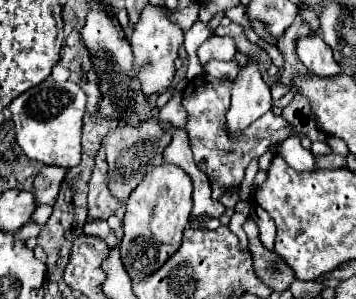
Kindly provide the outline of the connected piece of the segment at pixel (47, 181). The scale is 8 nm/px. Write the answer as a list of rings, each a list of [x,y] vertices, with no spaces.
[[[43,166],[43,170],[37,174],[37,178],[33,182],[37,204],[55,204],[65,174],[67,174],[67,168]]]

